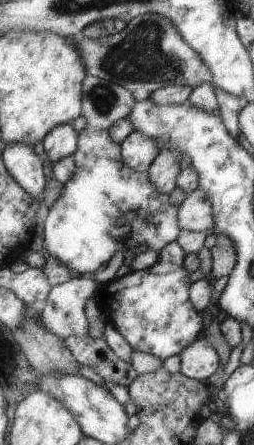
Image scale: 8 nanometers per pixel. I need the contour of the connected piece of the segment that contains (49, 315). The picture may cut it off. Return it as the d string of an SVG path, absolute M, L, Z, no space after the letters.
M82 275L54 286L40 306L44 327L62 339L71 335L87 336L85 306L98 286L99 282L92 276L83 278Z

